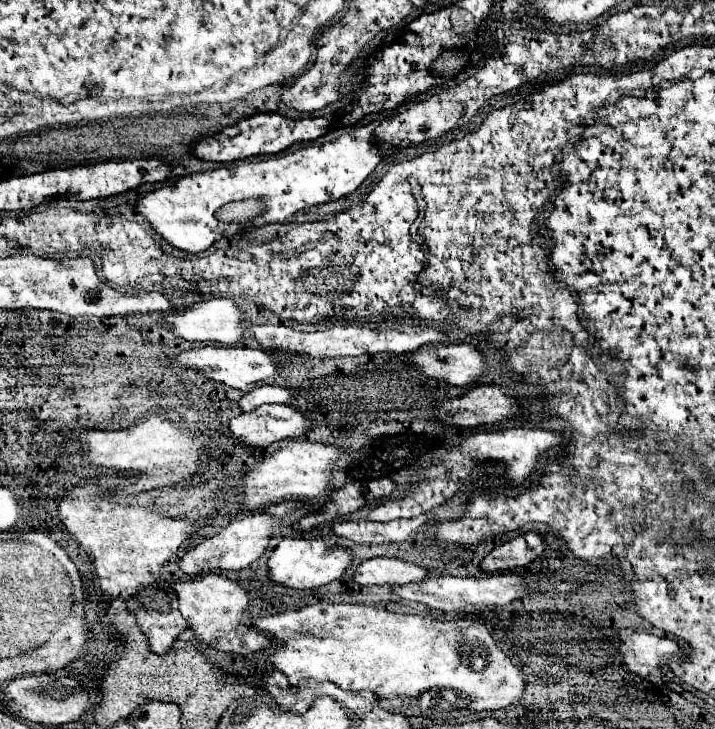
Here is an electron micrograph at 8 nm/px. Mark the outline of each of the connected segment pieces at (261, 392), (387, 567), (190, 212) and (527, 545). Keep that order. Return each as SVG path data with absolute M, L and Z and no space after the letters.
M260 386L240 398L244 412L254 410L262 404L288 404L300 394L300 388L282 388L282 386Z
M372 558L362 562L354 572L354 580L362 586L372 584L402 586L410 582L422 582L426 576L428 576L426 568L398 558Z
M358 128L336 140L306 146L292 154L272 156L262 162L240 164L230 170L218 168L212 172L184 176L176 182L176 186L164 186L146 194L136 204L136 210L148 218L152 228L170 246L176 246L190 254L198 254L222 236L226 236L226 224L214 218L214 212L226 202L258 196L264 200L272 200L272 222L284 222L300 210L352 194L374 168L378 168L396 152L396 148L388 150L378 144L378 140L374 142L374 138L376 132L368 128Z
M526 532L518 538L504 542L502 546L494 548L480 564L486 572L504 572L514 570L520 566L530 564L536 556L540 556L546 550L544 538L540 532Z

